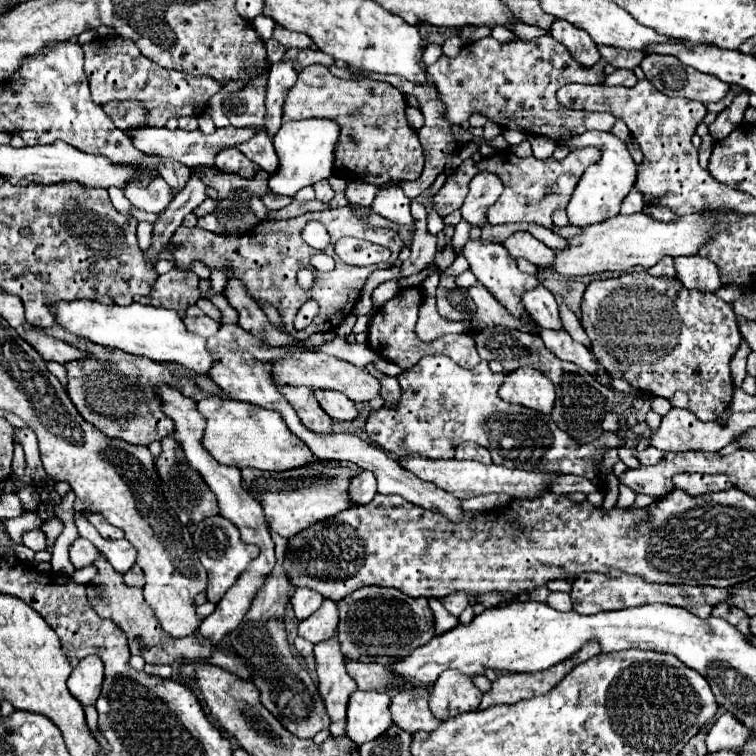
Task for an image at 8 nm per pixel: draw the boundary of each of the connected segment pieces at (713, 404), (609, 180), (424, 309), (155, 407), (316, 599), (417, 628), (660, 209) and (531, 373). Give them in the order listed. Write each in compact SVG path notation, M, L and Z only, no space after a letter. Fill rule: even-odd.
M646 271L624 273L612 279L592 281L580 305L580 325L592 341L592 353L612 377L624 377L642 393L664 397L672 407L692 411L700 421L716 421L732 401L730 359L738 351L742 335L732 305L713 292L690 291L678 279L652 277Z
M588 131L584 135L572 137L563 141L563 145L570 148L594 146L602 151L602 159L590 169L586 169L584 177L580 179L572 195L572 201L566 207L570 225L582 227L582 221L604 221L618 215L622 199L630 193L630 189L636 183L636 163L628 151L628 145L618 137L614 137L612 133L600 133L600 131Z
M424 297L424 305L420 307L420 315L418 315L418 323L416 323L416 335L420 335L422 341L434 341L440 339L448 333L458 333L458 325L456 321L448 321L444 317L440 317L440 313L436 311L436 299L434 297Z
M50 327L46 329L46 333L70 341L72 345L86 349L92 355L90 359L72 361L66 365L68 397L72 399L84 421L92 423L106 437L122 439L126 443L136 443L136 445L150 445L152 441L162 441L164 437L174 433L174 421L162 413L160 401L152 389L156 383L172 381L172 373L164 365L148 361L144 357L134 357L116 349L94 345L60 327Z
M296 589L294 595L290 597L290 603L294 607L294 615L298 621L304 621L314 611L318 611L322 601L324 601L324 597L320 597L320 593L314 593L312 589Z
M362 587L338 601L340 645L348 659L392 665L434 637L434 615L428 599L406 597L390 587Z
M648 205L646 209L644 209L644 213L648 215L648 217L652 217L652 219L656 219L656 221L674 221L678 215L676 213L672 213L668 207L664 207L664 205Z
M520 367L508 373L498 389L498 397L540 413L550 413L556 399L554 385L548 381L546 375L532 367Z

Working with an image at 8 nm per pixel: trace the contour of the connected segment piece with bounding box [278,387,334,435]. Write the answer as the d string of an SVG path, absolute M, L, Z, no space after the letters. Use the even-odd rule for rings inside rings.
M278 387L278 391L296 409L304 427L308 427L314 433L334 433L332 419L324 413L324 409L318 405L314 393L308 387Z

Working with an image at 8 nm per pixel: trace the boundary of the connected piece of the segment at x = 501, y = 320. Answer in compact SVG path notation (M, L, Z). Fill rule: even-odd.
M476 283L476 285L468 287L468 293L478 307L476 317L472 321L474 329L484 329L484 327L494 327L494 325L512 327L512 329L520 329L520 331L532 331L534 329L530 319L512 317L482 283Z

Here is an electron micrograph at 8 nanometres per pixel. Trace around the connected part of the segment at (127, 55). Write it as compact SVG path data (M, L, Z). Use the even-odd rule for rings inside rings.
M96 37L94 41L82 45L82 49L86 55L84 71L90 83L94 103L106 105L110 101L126 99L140 101L144 103L142 107L148 113L148 123L154 127L164 127L170 117L198 117L200 113L204 113L208 99L224 87L220 85L220 81L212 81L212 77L206 75L196 77L190 73L160 67L158 63L144 57L136 43L128 37Z

